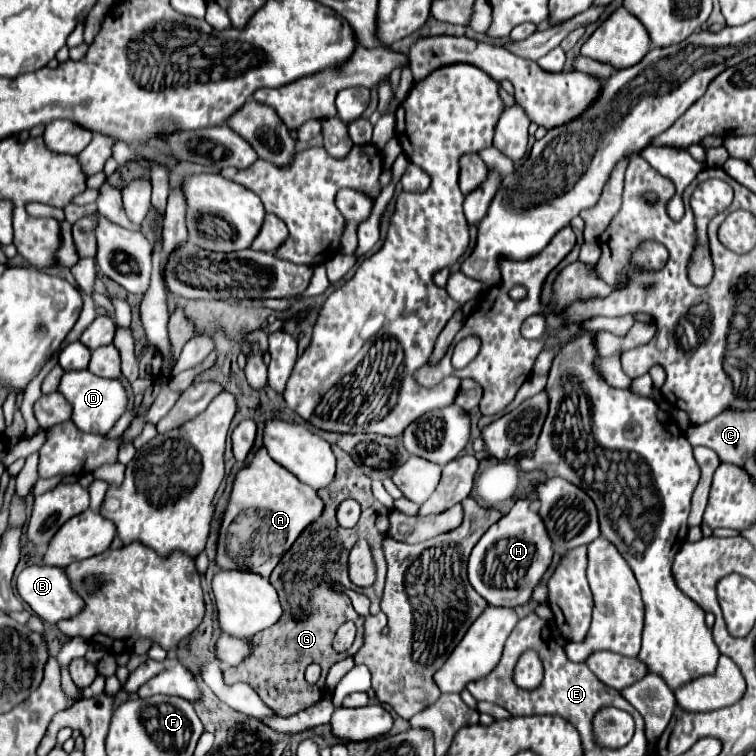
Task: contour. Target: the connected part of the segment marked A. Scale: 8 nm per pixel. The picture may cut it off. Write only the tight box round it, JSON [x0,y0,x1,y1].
[218,448,324,578]

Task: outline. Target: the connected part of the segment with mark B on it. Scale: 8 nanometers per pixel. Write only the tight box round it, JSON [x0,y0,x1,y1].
[16,564,82,624]

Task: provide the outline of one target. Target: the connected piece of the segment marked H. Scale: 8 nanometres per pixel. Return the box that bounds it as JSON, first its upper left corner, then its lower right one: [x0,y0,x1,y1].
[468,500,552,606]

